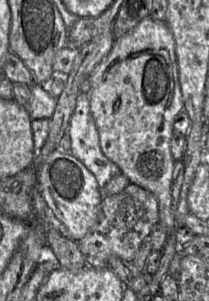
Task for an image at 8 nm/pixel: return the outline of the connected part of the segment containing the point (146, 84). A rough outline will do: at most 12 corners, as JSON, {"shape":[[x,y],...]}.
{"shape":[[149,16],[89,77],[103,154],[173,232],[184,109],[173,35]]}

